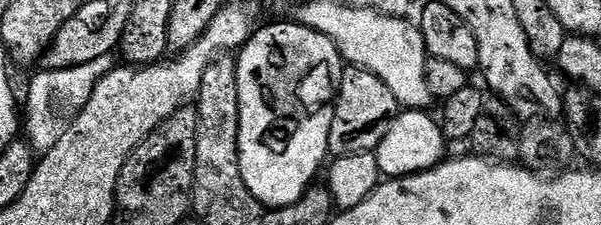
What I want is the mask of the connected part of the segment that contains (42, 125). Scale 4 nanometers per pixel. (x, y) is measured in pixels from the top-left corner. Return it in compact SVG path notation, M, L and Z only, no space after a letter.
M107 56L100 60L92 60L92 64L80 64L76 68L39 69L39 74L31 80L30 87L26 90L26 110L24 106L24 138L30 143L30 149L35 155L52 152L52 148L60 144L70 123L86 107L88 100L92 100L96 84L100 84L100 80L106 74L111 74L116 69L114 60L113 57Z

